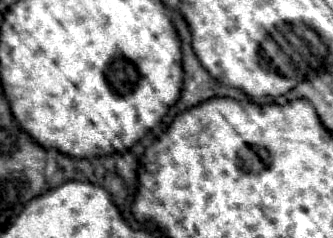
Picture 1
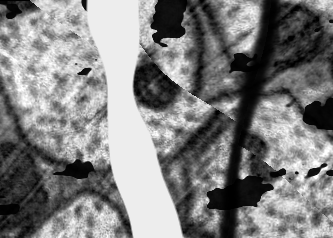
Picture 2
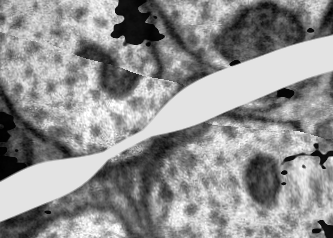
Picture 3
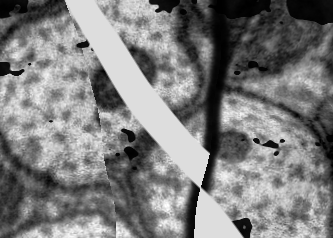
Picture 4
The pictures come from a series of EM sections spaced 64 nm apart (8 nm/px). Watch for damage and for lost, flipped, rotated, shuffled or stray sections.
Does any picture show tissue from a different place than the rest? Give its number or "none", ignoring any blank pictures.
none

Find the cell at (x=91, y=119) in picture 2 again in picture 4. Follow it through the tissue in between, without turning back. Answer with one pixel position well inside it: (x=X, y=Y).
(x=83, y=97)

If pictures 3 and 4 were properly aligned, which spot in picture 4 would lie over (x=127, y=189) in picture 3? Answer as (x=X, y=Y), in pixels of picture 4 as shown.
(x=115, y=174)

